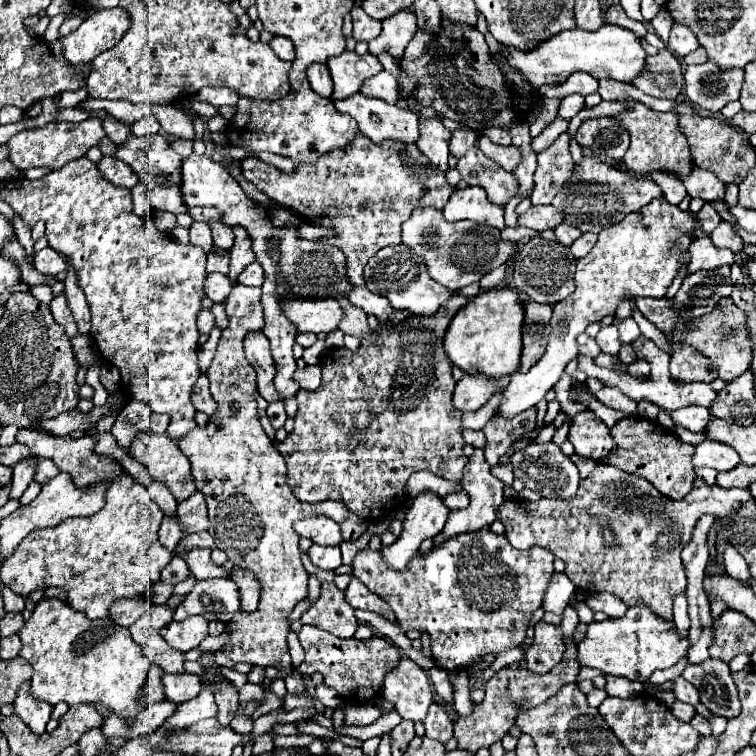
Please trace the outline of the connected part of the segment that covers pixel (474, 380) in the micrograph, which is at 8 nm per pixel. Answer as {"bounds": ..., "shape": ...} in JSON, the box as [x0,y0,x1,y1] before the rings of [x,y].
{"bounds":[454,374,510,412],"shape":[[[464,374],[454,390],[454,406],[462,412],[476,412],[496,392],[500,392],[508,384],[510,384],[510,376],[502,376],[498,380],[492,380],[492,378]]]}

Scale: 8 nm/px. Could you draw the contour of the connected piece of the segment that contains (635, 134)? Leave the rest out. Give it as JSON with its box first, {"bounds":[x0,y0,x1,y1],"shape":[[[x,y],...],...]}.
{"bounds":[616,100,692,174],"shape":[[[628,100],[628,112],[622,112],[616,116],[616,120],[622,120],[622,124],[626,126],[626,130],[630,132],[632,140],[630,140],[630,148],[626,150],[624,156],[624,166],[638,174],[650,174],[650,172],[670,172],[670,174],[690,174],[692,170],[692,160],[690,160],[690,150],[686,144],[686,138],[682,136],[682,132],[678,130],[678,114],[674,112],[654,112],[650,108],[646,108],[640,102],[632,102]]]}

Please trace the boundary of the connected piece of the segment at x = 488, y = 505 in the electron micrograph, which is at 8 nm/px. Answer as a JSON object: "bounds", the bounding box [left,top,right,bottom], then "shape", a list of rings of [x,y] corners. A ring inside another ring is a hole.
{"bounds":[434,449,504,544],"shape":[[[475,449],[474,454],[468,458],[468,464],[466,464],[464,476],[462,476],[462,486],[468,488],[468,494],[470,494],[470,506],[464,508],[464,510],[452,510],[450,512],[446,528],[442,530],[442,534],[438,534],[434,538],[434,544],[442,544],[442,542],[446,542],[446,538],[458,536],[462,532],[476,532],[476,530],[480,530],[484,526],[490,526],[496,520],[496,510],[504,502],[504,484],[502,484],[502,480],[494,478],[490,468],[484,458],[483,450]],[[478,464],[482,464],[482,466],[478,466]],[[472,486],[474,486],[474,490],[472,490]]]}

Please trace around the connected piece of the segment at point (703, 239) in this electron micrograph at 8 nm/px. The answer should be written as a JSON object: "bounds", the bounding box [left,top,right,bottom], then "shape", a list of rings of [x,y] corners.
{"bounds":[688,232,736,274],"shape":[[[698,232],[696,240],[690,244],[690,254],[692,254],[692,260],[688,264],[690,274],[698,270],[714,270],[718,266],[736,262],[736,254],[732,254],[730,250],[716,248],[712,240],[702,232]]]}

